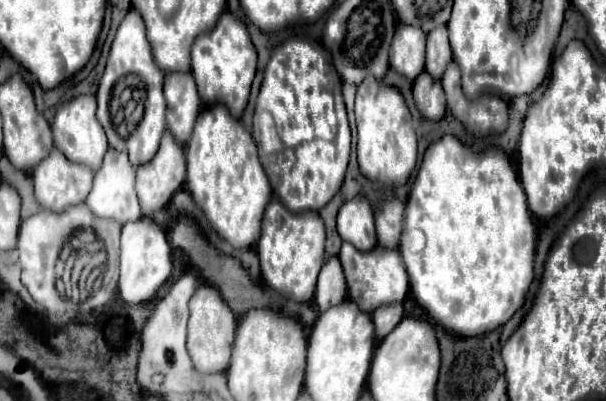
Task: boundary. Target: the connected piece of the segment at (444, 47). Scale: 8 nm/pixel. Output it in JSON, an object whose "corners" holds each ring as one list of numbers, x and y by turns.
{"corners":[[437,26,427,34,427,58,425,70,433,74,433,78,441,78,445,66,451,58,451,44,447,38,447,26]]}

